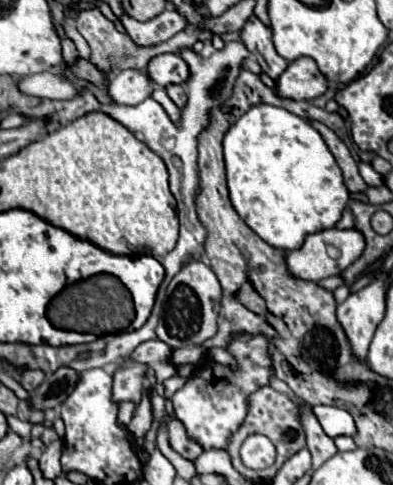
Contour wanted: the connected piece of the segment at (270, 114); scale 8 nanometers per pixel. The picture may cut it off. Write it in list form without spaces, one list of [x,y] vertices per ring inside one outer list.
[[[261,104],[245,112],[225,134],[225,164],[231,204],[267,244],[299,250],[307,234],[333,228],[349,202],[341,168],[321,134],[285,108]]]

